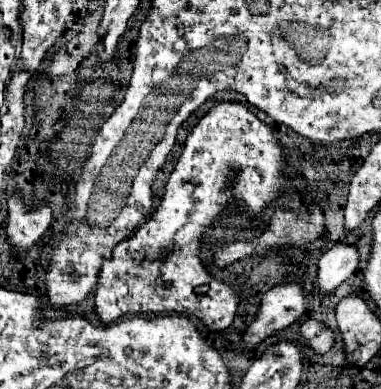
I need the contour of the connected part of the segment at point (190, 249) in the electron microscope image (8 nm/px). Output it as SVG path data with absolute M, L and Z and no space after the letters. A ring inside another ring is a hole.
M215 103L189 133L157 211L131 239L119 243L111 261L103 265L95 291L95 313L99 321L113 323L127 313L179 313L197 317L211 333L225 331L237 313L239 297L233 287L203 271L199 243L213 233L217 213L229 201L245 201L255 211L261 211L273 201L287 181L283 169L283 149L273 131L247 105Z

